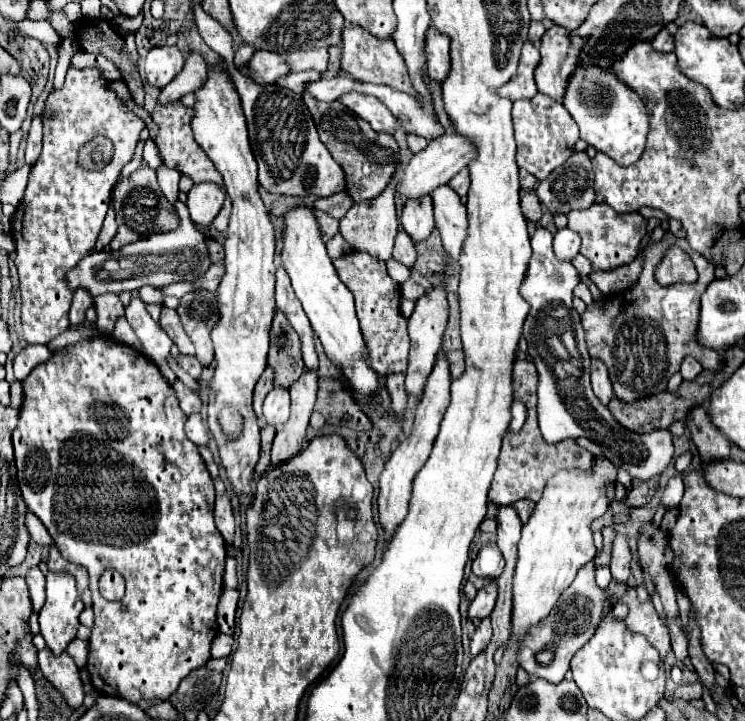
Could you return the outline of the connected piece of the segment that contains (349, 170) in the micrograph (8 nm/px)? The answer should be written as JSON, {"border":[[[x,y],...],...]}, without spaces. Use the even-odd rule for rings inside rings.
{"border":[[[304,93],[304,103],[308,111],[312,113],[312,119],[316,123],[320,141],[328,147],[332,157],[340,163],[340,167],[346,173],[348,179],[348,193],[354,199],[374,199],[390,181],[392,173],[400,165],[400,149],[392,135],[380,135],[374,133],[374,129],[360,119],[356,113],[352,113],[348,107],[344,107],[338,101],[318,101],[312,95]]]}

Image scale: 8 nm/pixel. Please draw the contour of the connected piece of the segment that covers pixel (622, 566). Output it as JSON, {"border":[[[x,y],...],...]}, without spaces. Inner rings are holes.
{"border":[[[616,535],[614,547],[612,547],[612,561],[610,561],[612,579],[618,583],[628,583],[630,575],[630,547],[626,543],[624,535]]]}

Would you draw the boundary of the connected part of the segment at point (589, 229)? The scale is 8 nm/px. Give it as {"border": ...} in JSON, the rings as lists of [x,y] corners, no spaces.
{"border":[[[594,203],[584,211],[570,211],[568,229],[576,231],[582,239],[580,253],[590,261],[592,271],[612,271],[618,265],[628,265],[634,261],[640,249],[640,241],[646,233],[646,219],[640,213],[620,215],[606,203]]]}

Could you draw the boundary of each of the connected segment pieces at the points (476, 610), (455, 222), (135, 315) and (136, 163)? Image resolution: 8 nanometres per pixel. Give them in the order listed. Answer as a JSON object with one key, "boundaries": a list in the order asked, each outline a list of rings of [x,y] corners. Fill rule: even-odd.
{"boundaries":[[[[488,581],[476,595],[476,599],[470,603],[470,609],[468,609],[468,615],[472,621],[476,619],[482,619],[486,615],[492,613],[494,609],[494,603],[496,603],[496,581]]],[[[448,185],[436,187],[430,197],[434,201],[434,219],[442,235],[444,249],[450,259],[458,259],[468,227],[466,205],[460,201],[458,193],[454,193]]],[[[136,297],[130,301],[130,305],[126,307],[126,319],[128,323],[132,325],[132,329],[136,331],[138,339],[142,341],[142,347],[144,347],[144,355],[148,355],[162,371],[162,375],[172,383],[176,381],[176,375],[174,371],[168,367],[166,363],[166,357],[172,349],[172,339],[168,337],[168,333],[164,333],[160,329],[160,325],[148,315],[146,311],[146,303]]],[[[140,141],[140,143],[138,143],[138,147],[136,147],[136,151],[134,151],[134,159],[132,159],[124,169],[122,169],[120,179],[126,179],[130,173],[134,173],[134,171],[142,165],[142,161],[144,161],[144,159],[142,159],[142,147],[144,147],[144,141]]]]}

